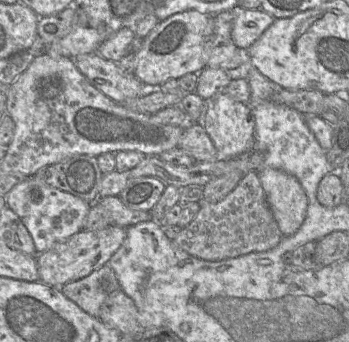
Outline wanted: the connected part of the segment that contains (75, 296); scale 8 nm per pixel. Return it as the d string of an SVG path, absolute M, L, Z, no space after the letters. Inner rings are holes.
M105 264L87 277L65 284L61 287L61 292L83 311L99 318L101 307L106 299L120 289L115 272Z

